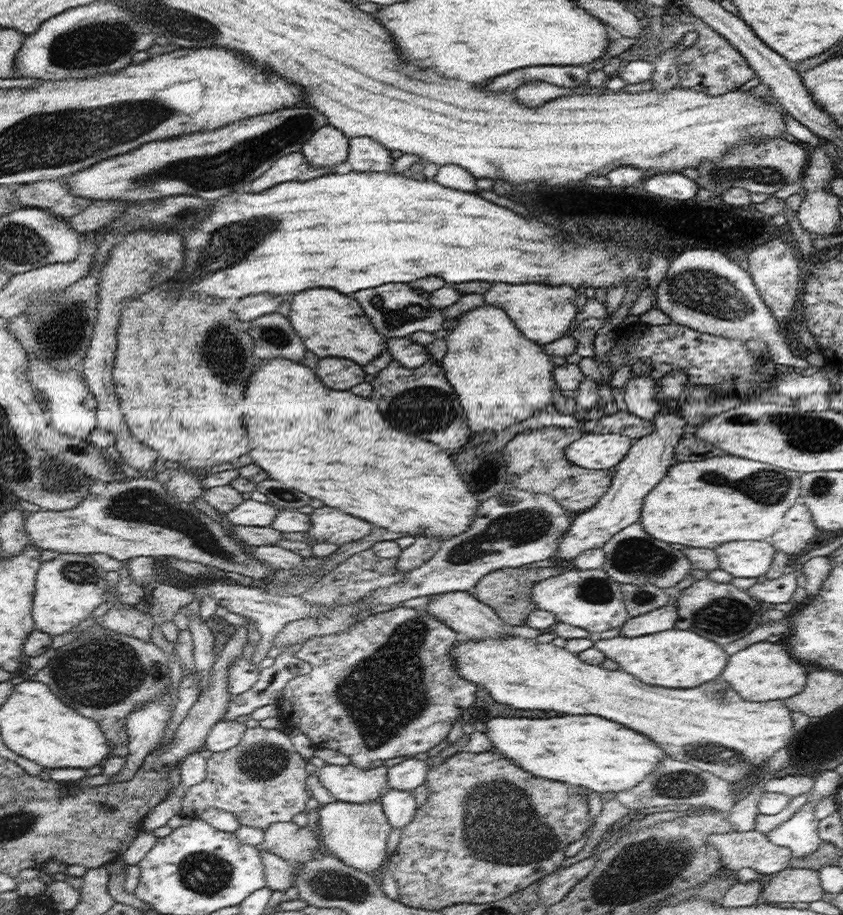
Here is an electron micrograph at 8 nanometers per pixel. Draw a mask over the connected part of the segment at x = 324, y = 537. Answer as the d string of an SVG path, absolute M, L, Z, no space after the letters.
M328 506L314 509L309 516L311 526L310 531L306 533L309 534L311 542L334 543L340 546L360 541L368 537L373 530L370 522L364 522Z

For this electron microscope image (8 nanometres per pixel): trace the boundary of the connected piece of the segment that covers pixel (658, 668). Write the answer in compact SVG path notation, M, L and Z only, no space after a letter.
M676 627L635 637L619 635L612 639L600 639L594 646L606 659L620 665L620 670L632 674L638 680L674 689L696 688L704 682L720 678L729 657L721 644L691 630L678 630Z

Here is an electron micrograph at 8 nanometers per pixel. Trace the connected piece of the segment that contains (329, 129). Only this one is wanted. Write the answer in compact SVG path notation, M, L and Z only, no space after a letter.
M330 123L316 130L301 147L306 160L316 168L337 166L347 161L349 138Z

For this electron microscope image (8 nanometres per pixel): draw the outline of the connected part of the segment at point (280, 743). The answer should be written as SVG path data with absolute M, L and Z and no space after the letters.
M260 726L247 728L240 742L222 752L214 752L207 760L205 779L191 786L181 802L182 816L198 819L205 808L216 807L231 812L240 825L266 830L273 822L290 822L299 812L306 811L306 802L312 797L307 789L308 773L304 769L305 758L293 747L292 735L280 729L266 729Z

